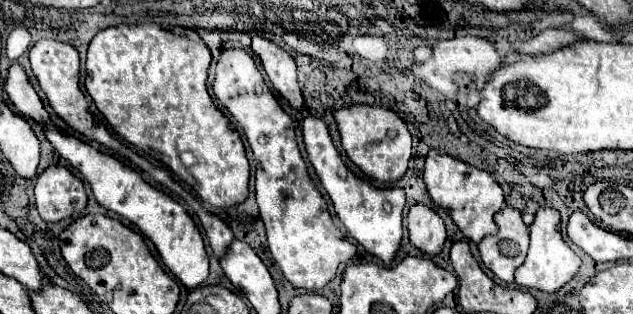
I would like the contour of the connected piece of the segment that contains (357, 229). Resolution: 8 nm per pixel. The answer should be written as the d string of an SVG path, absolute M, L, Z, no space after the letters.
M317 117L303 119L303 141L307 149L307 157L315 167L315 173L329 193L333 207L349 231L349 235L361 243L371 255L379 257L385 265L389 265L399 249L401 243L401 219L403 219L403 205L405 205L405 191L401 187L393 189L377 189L369 181L357 177L341 159L339 151L335 149L327 125Z

